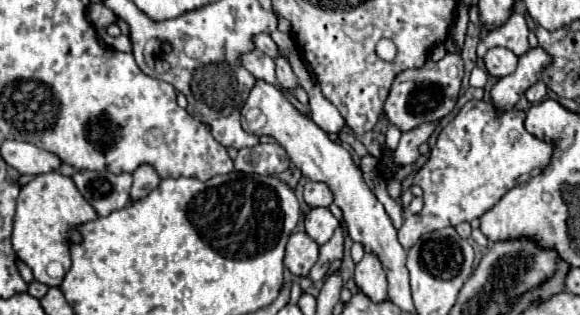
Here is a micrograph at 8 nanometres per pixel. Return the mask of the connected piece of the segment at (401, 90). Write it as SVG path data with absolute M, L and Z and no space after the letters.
M447 53L441 61L427 61L419 69L403 71L393 81L393 87L383 107L383 115L391 125L399 127L401 131L409 131L425 121L443 119L453 111L457 103L461 79L463 79L463 61L457 53Z

